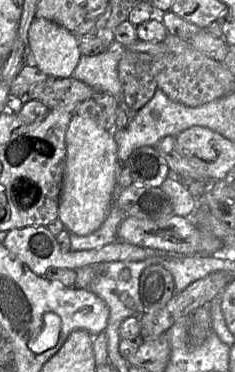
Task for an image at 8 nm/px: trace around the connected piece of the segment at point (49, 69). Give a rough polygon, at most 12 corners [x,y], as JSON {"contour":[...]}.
{"contour":[[33,19],[27,65],[68,78],[81,56],[79,38]]}

